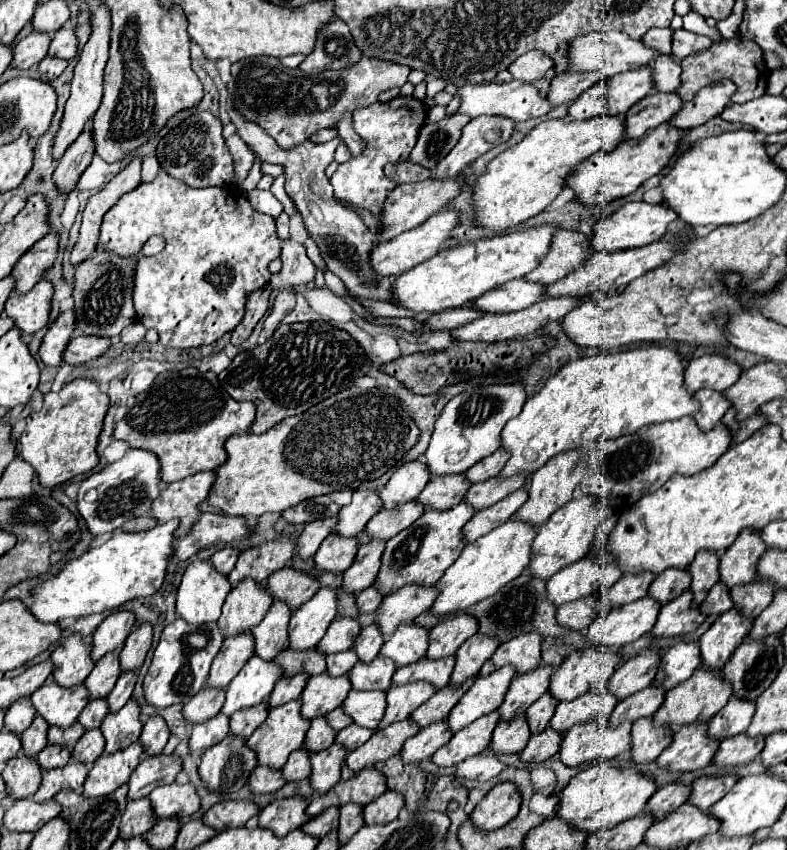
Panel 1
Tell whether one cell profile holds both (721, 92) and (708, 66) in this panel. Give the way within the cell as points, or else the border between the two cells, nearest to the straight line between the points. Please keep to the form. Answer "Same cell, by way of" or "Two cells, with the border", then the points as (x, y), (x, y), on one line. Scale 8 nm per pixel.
Two cells, with the border (683, 101), (692, 100), (695, 94), (705, 86), (729, 79), (736, 86), (736, 92), (732, 95), (730, 103)

